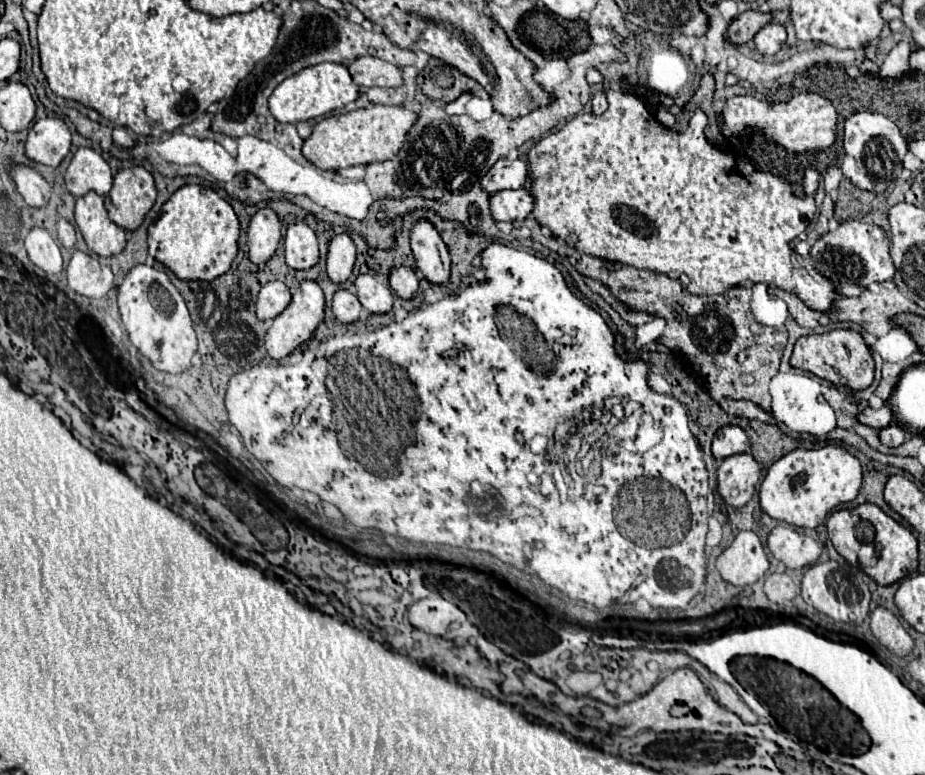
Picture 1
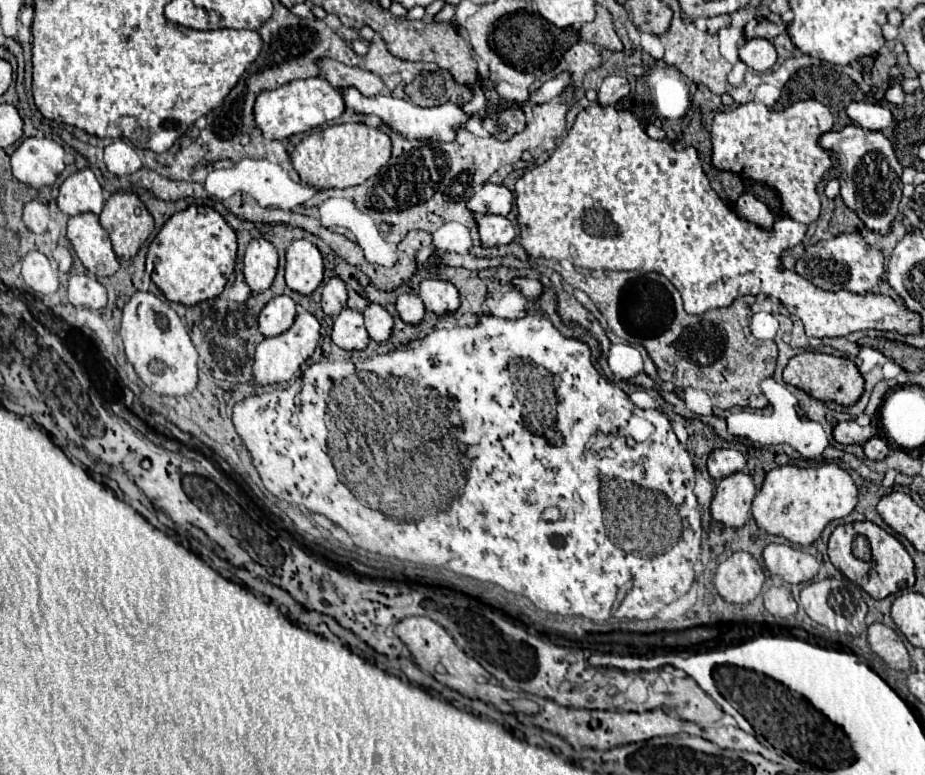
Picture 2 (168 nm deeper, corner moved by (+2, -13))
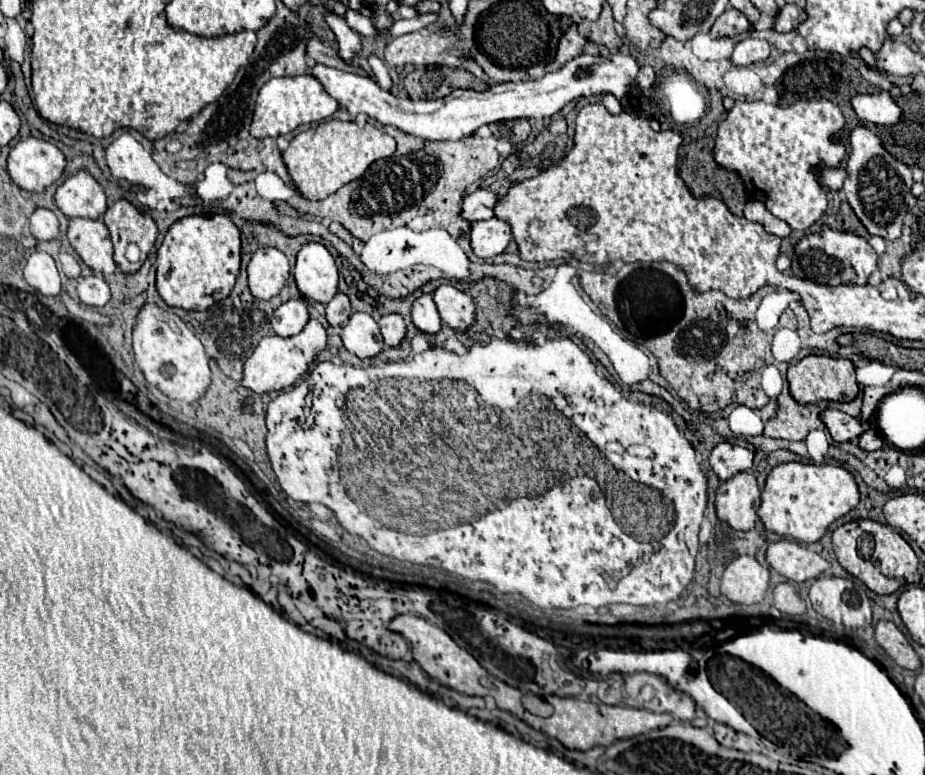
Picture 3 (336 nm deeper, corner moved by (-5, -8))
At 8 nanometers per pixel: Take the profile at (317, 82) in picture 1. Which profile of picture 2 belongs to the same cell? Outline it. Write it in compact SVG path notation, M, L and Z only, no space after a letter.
M310 77L296 79L272 91L262 91L254 103L254 123L264 139L288 139L294 133L310 131L324 125L326 121L340 117L342 111L344 101L340 93L324 77Z

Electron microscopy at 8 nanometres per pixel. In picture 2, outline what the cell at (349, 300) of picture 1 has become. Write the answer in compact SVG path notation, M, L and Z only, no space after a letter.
M344 309L340 315L336 315L334 329L332 329L332 341L346 351L366 349L370 337L364 329L362 313L352 311L352 309Z

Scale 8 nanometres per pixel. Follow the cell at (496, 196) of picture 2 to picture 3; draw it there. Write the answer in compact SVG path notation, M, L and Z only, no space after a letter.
M479 188L463 198L463 218L469 222L493 218L493 210L499 202L499 194L489 188Z

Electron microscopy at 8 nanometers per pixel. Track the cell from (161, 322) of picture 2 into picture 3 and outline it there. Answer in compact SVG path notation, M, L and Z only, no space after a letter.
M143 304L137 314L137 324L133 328L133 352L135 362L145 374L145 380L157 386L169 398L195 402L201 398L211 382L209 360L205 356L199 338L185 326L185 322L157 304Z

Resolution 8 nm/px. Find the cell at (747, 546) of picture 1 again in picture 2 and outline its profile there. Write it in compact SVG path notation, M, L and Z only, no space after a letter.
M738 551L718 565L714 585L724 601L750 603L764 585L764 571L750 553Z

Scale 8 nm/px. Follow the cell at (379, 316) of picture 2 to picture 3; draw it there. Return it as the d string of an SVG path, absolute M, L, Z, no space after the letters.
M385 314L379 318L379 328L387 346L397 346L405 336L405 322L399 314Z

